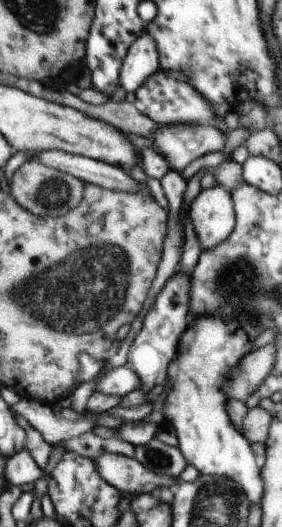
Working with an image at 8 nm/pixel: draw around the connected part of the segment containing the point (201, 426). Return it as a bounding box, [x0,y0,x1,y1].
[162,315,264,506]

